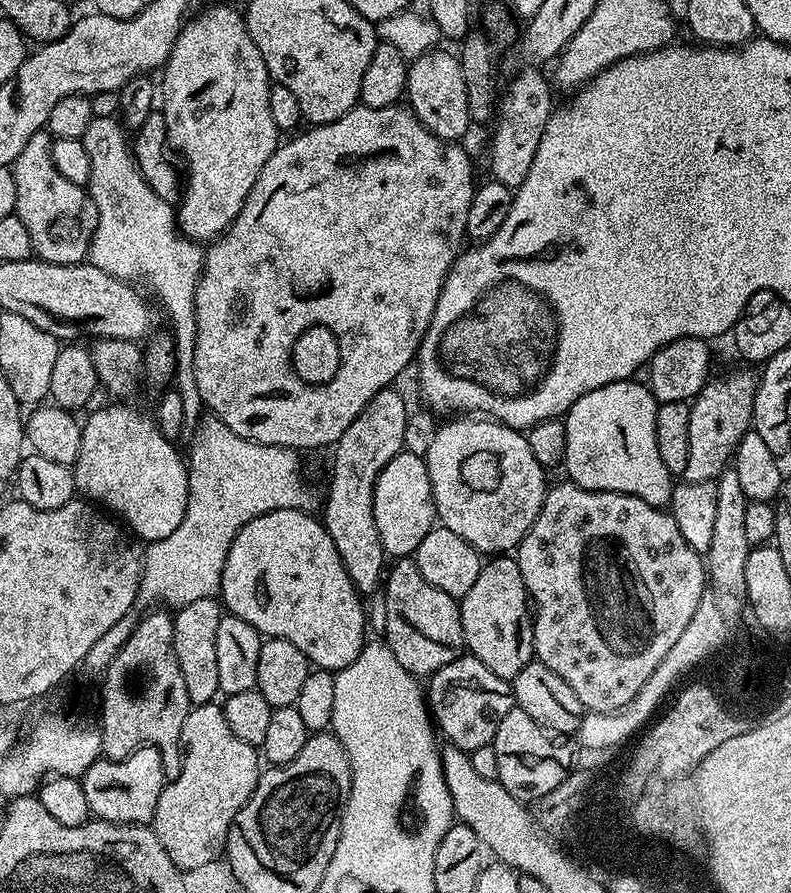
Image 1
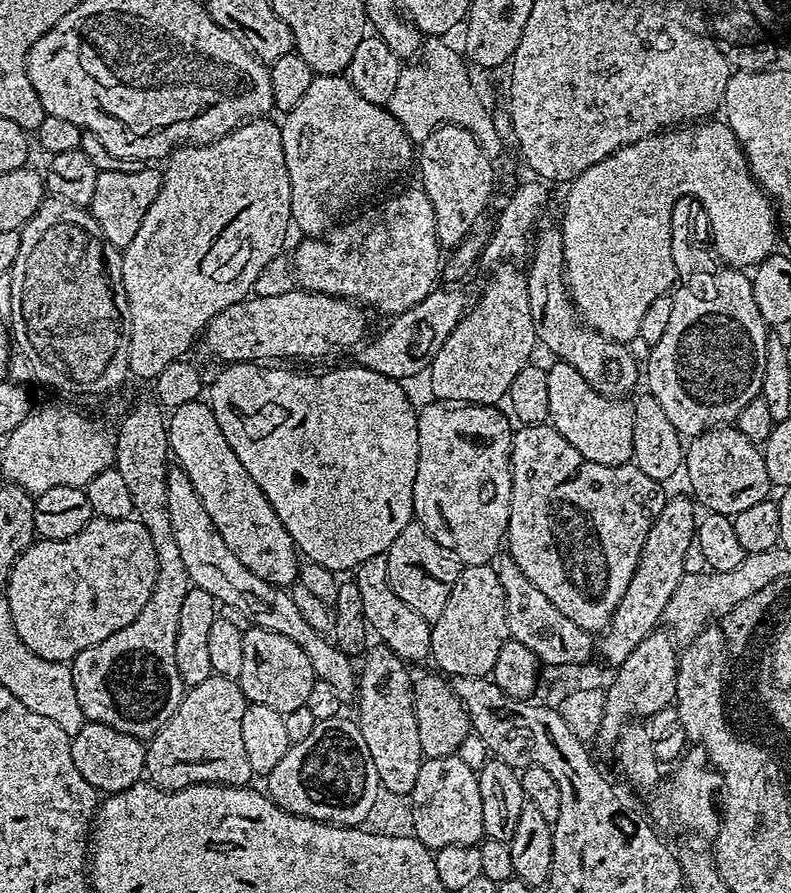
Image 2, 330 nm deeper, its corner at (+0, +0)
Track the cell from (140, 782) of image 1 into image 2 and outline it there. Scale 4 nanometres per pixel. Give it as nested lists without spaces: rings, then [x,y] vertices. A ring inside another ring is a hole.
[[[85,722],[82,730],[72,737],[72,753],[78,774],[82,774],[82,778],[86,778],[86,782],[90,782],[90,786],[94,786],[100,794],[121,792],[141,783],[146,772],[144,763],[148,749],[145,741],[122,734],[122,730],[114,730],[114,726]]]

